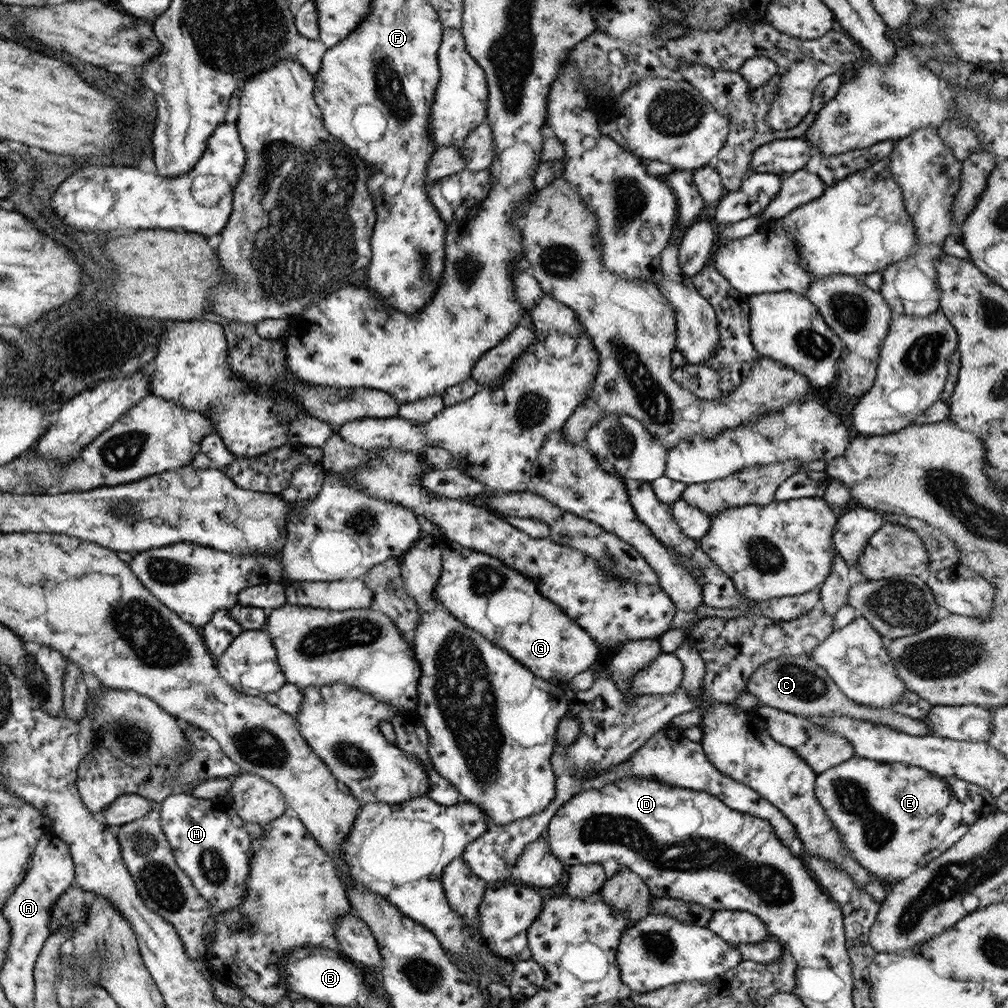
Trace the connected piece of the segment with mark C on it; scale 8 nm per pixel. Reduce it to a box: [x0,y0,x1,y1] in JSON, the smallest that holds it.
[746,656,928,736]

